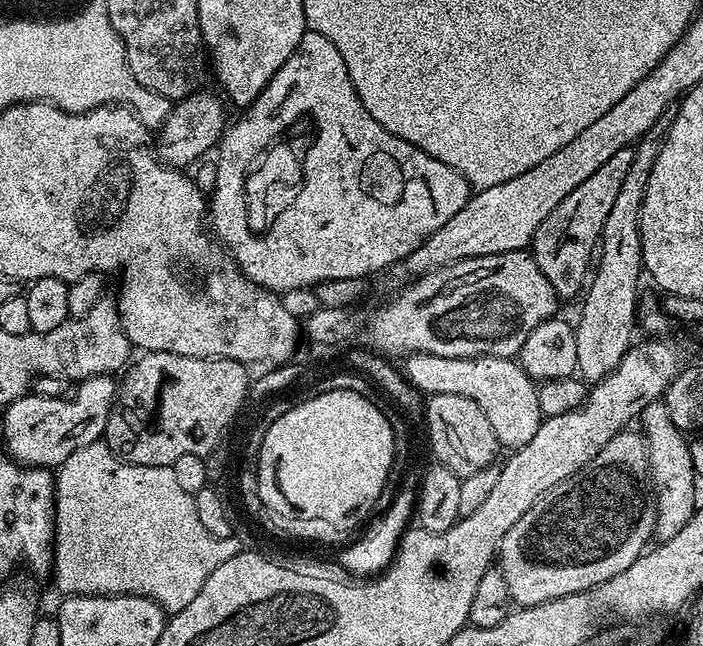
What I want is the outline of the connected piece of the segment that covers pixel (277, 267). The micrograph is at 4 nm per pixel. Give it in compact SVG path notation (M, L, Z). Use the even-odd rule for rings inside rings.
M305 31L294 54L282 62L278 74L266 82L262 94L258 94L255 102L239 115L233 124L231 121L225 127L220 137L220 161L216 164L212 196L210 192L206 204L206 220L212 235L232 253L236 267L244 276L273 294L283 294L295 288L315 289L317 284L331 280L363 281L364 276L372 276L391 264L399 265L410 253L418 250L434 230L446 226L446 222L450 222L450 218L454 218L468 201L470 185L461 172L446 166L446 162L438 162L438 158L430 158L430 154L390 134L386 126L370 118L370 110L362 106L354 82L350 82L338 46L317 32ZM304 111L316 112L316 120L320 120L320 140L316 140L316 148L312 148L312 156L308 156L308 188L304 188L304 196L296 200L300 216L288 220L288 224L280 224L268 240L252 240L248 228L244 228L244 208L240 208L240 172L244 172L248 156L252 156L260 144L268 144L268 140L272 140L292 116L300 116Z

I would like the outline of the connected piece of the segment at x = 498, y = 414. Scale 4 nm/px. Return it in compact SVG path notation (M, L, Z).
M416 354L407 357L408 381L421 394L462 394L470 402L478 402L501 445L508 450L526 446L538 434L541 422L537 385L522 370L522 366L506 356L479 356L478 358L438 358L438 354Z

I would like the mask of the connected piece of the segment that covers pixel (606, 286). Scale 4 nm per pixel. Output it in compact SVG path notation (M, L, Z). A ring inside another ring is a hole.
M670 107L650 126L650 130L638 140L634 146L634 161L630 164L629 173L626 174L625 181L618 192L617 200L613 203L613 209L607 215L603 226L601 242L598 246L599 252L596 258L596 265L587 285L583 300L584 305L580 308L580 321L575 321L576 341L578 342L578 362L576 367L579 375L585 381L595 382L606 378L622 362L622 358L632 347L634 337L632 331L638 328L638 303L640 290L638 290L638 280L643 273L643 260L641 258L641 212L642 202L645 201L646 189L650 182L650 173L654 168L658 154L665 144L666 134L670 134L670 126L674 126L676 108Z

